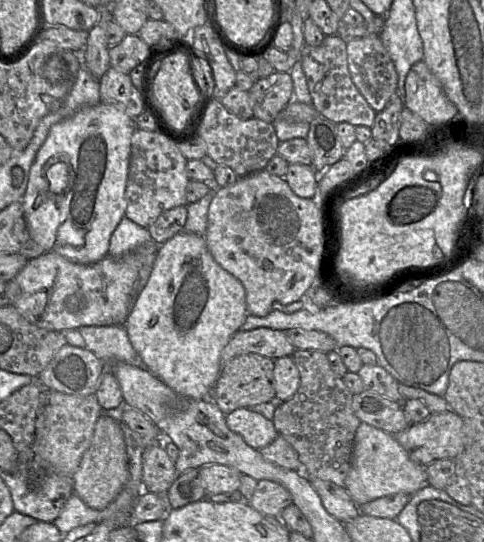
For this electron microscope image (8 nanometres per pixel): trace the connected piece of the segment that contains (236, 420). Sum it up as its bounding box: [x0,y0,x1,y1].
[225,408,278,450]

